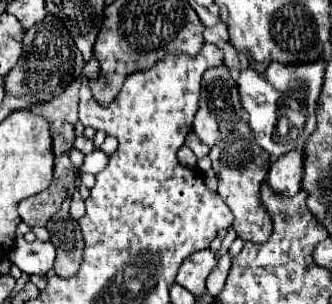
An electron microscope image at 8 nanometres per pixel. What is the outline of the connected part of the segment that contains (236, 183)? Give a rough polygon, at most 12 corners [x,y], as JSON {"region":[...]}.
{"region":[[240,121],[210,149],[218,193],[238,237],[264,243],[260,201],[270,157]]}

